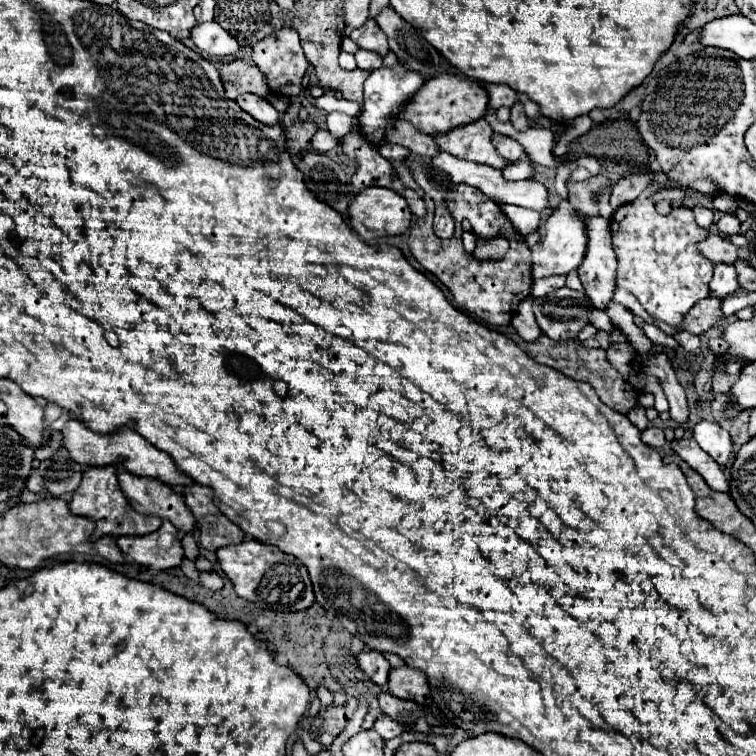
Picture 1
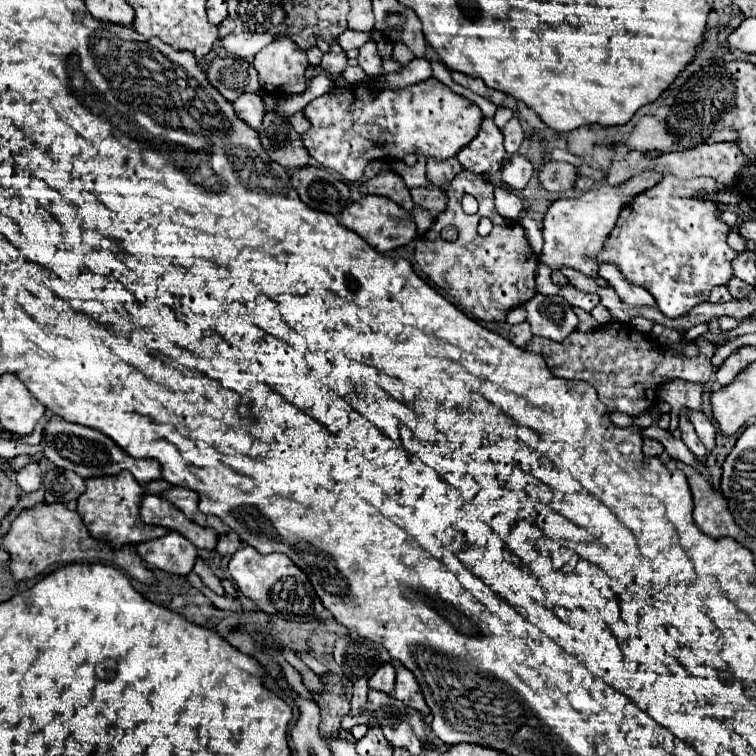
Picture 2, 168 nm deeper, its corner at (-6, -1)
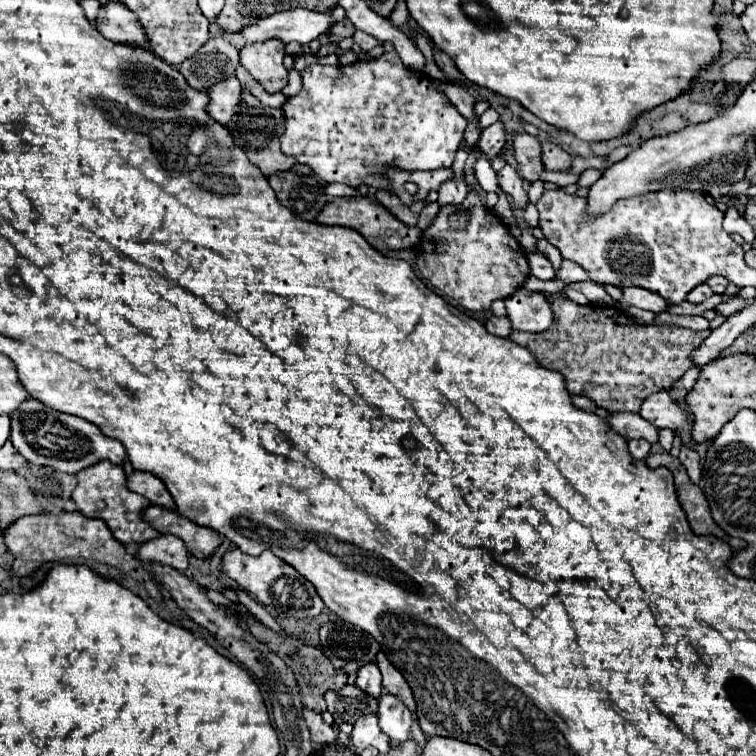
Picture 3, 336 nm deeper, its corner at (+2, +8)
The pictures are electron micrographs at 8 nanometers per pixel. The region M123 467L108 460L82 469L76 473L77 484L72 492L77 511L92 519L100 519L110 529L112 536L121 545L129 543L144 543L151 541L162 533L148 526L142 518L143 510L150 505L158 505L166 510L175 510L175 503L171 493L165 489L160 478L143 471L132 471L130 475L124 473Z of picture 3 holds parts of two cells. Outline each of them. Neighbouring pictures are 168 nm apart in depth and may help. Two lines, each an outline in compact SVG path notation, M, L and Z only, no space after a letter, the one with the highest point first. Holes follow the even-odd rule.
M108 460L100 461L95 465L82 469L76 473L77 484L72 492L77 511L92 519L100 519L110 529L112 536L121 545L129 543L144 543L151 541L162 533L148 526L142 518L143 510L151 505L150 500L138 495L127 488L127 475L123 467Z
M132 471L127 475L127 488L150 500L151 505L158 505L166 510L175 510L171 493L165 489L160 478L143 471Z

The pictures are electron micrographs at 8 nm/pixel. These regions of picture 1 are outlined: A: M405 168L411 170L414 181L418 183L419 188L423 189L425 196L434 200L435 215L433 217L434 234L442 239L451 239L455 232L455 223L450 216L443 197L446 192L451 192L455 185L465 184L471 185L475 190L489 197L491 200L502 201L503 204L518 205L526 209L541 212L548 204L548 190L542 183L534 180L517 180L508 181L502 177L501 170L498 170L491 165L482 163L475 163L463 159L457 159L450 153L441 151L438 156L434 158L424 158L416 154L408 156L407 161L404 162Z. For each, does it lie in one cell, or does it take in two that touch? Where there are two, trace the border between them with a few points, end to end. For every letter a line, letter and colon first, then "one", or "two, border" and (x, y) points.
A: one

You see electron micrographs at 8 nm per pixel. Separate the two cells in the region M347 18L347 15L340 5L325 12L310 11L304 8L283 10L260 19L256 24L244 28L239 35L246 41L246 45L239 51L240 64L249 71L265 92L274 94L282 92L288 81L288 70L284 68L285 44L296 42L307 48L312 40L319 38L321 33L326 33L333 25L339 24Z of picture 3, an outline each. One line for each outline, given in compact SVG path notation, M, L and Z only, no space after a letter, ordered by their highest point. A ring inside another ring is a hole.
M338 4L325 12L290 8L258 20L256 24L244 28L239 35L247 44L277 40L281 44L296 42L307 48L312 40L345 18L346 13Z
M269 40L265 42L249 43L244 45L239 51L240 64L249 71L249 75L253 77L265 92L274 94L282 92L283 87L288 81L288 70L284 68L285 44L281 41Z

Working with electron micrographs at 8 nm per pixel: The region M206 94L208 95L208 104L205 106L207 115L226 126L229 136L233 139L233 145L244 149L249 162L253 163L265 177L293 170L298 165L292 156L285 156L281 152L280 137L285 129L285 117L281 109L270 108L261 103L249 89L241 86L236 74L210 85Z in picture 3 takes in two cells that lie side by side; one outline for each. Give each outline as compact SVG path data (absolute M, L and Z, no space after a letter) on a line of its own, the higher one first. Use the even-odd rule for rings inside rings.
M236 74L225 77L222 81L210 85L206 94L208 104L205 106L205 112L214 121L226 126L241 100L240 80L236 78Z
M241 86L240 103L226 128L233 139L233 145L244 149L249 162L253 163L265 177L293 170L298 165L292 156L285 156L281 152L280 137L284 134L285 129L285 117L281 109L267 107L244 86Z

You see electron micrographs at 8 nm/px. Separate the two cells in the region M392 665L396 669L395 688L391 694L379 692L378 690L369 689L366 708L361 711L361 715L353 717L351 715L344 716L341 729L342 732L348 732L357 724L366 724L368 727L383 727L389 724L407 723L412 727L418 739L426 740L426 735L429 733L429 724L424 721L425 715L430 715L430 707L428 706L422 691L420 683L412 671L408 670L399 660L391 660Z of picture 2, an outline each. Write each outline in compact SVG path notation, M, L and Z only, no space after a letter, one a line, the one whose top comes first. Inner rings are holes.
M391 660L391 663L396 669L395 688L391 695L412 709L416 709L422 712L422 714L430 715L430 707L426 700L424 700L420 683L416 679L416 676L399 660Z
M369 689L366 708L361 715L353 717L344 716L341 729L348 732L357 724L366 724L368 727L383 727L389 724L407 723L412 727L418 739L426 740L429 733L429 724L424 721L425 714L412 709L391 694Z

